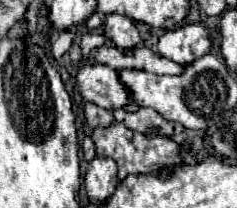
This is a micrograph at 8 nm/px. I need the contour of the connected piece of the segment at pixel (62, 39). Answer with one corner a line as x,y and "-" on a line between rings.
66,29
66,31
60,31
58,35
56,35
56,41
54,41
54,45
52,45
52,55
56,57
56,59
60,59
68,49
70,49
70,45
72,45
72,39
74,39
74,33
70,31
70,29

